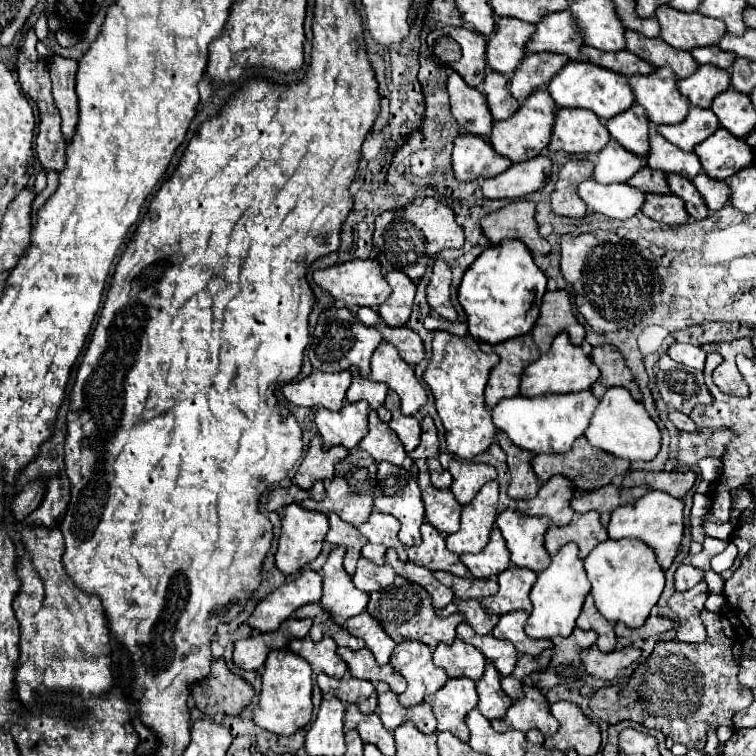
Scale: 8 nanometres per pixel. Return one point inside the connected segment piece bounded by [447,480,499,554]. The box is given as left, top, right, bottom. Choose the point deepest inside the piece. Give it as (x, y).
(477, 518)

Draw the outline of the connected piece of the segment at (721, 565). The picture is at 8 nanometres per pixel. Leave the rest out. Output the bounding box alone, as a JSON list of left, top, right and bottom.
[711,542,737,574]

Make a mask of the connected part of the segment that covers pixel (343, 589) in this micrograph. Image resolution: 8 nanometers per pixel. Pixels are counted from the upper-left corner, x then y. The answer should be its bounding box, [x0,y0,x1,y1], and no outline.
[321,546,369,624]

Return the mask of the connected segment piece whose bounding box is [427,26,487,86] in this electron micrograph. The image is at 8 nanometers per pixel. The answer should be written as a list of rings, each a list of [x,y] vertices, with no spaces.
[[[441,28],[433,30],[427,36],[427,44],[433,46],[433,42],[441,36],[451,36],[463,50],[463,56],[451,64],[451,68],[469,84],[479,86],[485,78],[485,38],[477,34],[475,30],[467,28]]]

